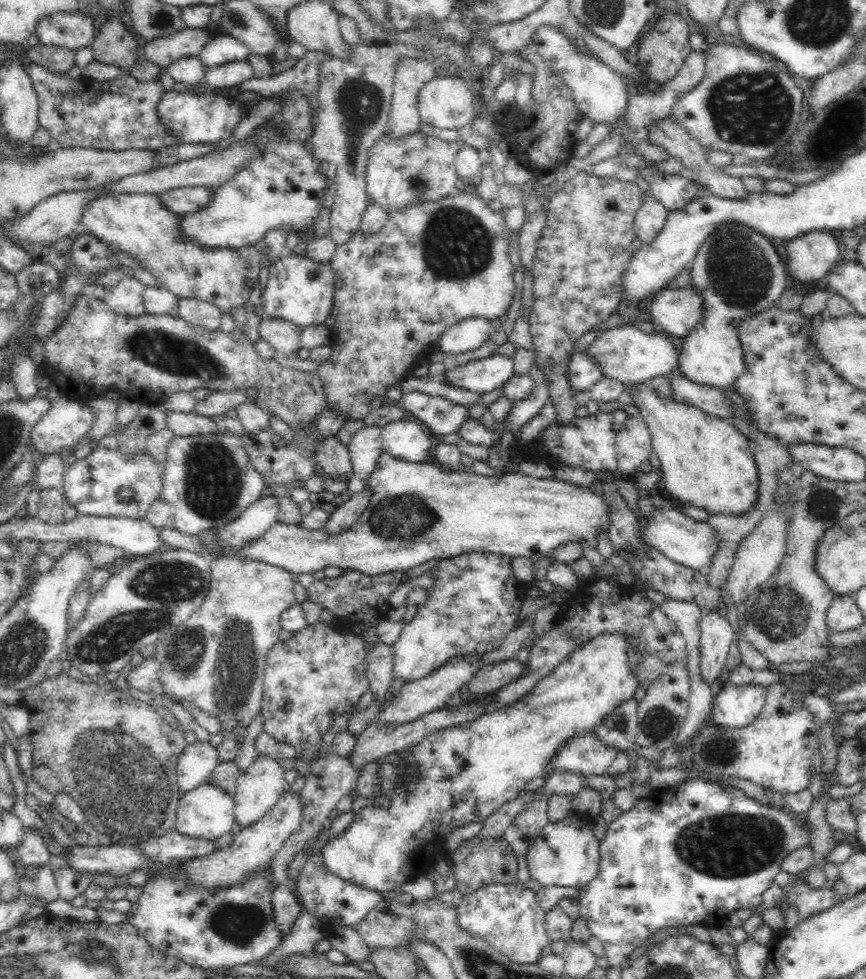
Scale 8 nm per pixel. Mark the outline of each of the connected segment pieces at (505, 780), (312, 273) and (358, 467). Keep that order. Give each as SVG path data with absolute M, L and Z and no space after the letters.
M598 635L578 646L553 672L536 683L532 691L512 705L494 709L474 722L434 732L420 744L386 755L385 760L382 759L376 766L382 783L375 795L384 794L390 798L390 808L362 808L342 834L320 848L328 871L346 882L380 894L388 891L396 893L405 882L426 875L445 852L446 834L470 822L483 821L506 802L517 798L528 782L545 776L548 763L566 742L594 734L596 726L602 724L603 718L614 712L622 702L639 697L639 681L631 672L636 660L628 647L626 635Z
M285 253L269 269L266 289L259 297L267 317L278 317L302 329L325 322L332 308L333 290L334 271L330 262L317 262L306 256Z
M366 425L353 435L347 445L354 475L364 480L376 469L378 456L382 452L381 428L376 425Z

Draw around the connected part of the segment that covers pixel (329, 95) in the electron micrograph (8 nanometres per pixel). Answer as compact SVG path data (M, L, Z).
M365 43L352 46L354 58L341 61L327 58L318 66L319 93L317 125L313 132L313 155L317 161L327 161L337 167L335 184L337 192L330 212L330 239L336 245L348 243L359 232L362 216L370 199L367 196L366 164L368 148L386 133L391 100L396 58L398 56L419 58L423 52L407 43Z

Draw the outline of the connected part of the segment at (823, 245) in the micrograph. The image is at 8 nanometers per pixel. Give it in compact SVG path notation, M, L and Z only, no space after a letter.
M824 231L790 240L786 246L790 274L808 291L824 284L830 270L842 261L840 245L840 241Z

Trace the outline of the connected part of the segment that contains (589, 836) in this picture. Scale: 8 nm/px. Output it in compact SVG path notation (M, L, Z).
M568 814L563 820L550 822L544 826L542 834L530 844L526 862L531 880L544 887L565 886L581 889L597 877L599 871L599 840L588 828L582 816Z

